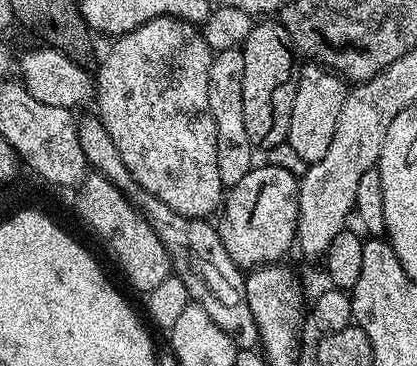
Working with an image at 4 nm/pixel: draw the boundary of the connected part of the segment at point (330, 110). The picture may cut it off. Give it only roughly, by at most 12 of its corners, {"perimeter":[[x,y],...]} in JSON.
{"perimeter":[[332,69],[298,72],[287,138],[299,160],[323,159],[347,85]]}

